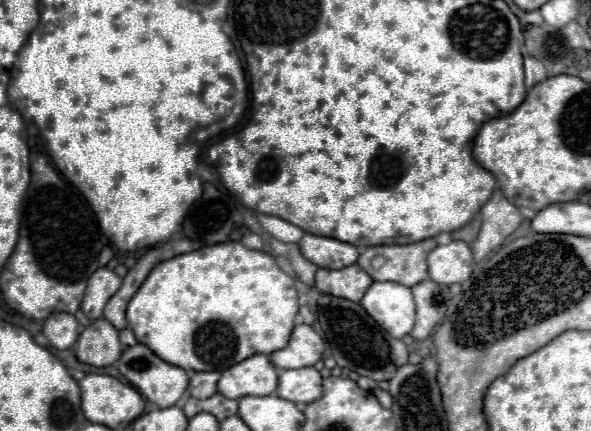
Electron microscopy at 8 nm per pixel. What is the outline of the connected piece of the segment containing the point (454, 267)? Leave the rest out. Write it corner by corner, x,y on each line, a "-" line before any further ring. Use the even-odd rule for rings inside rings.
452,240
450,244
436,246
428,254
428,272
430,278
438,284
466,282
472,274
472,248
462,240

